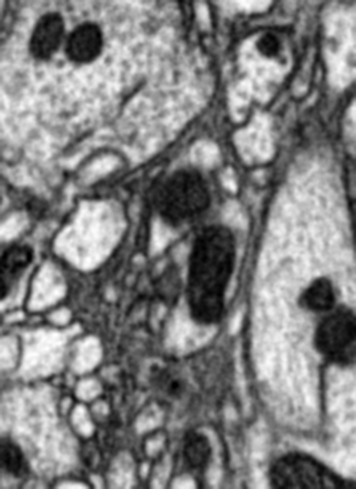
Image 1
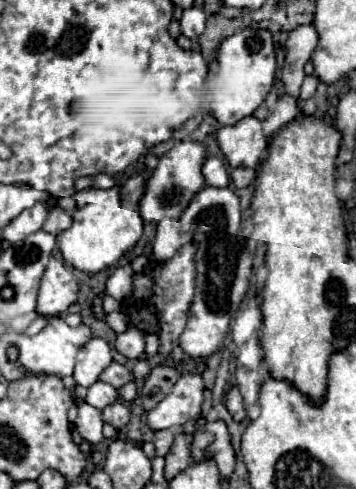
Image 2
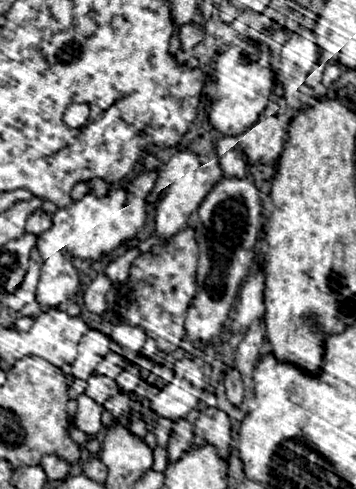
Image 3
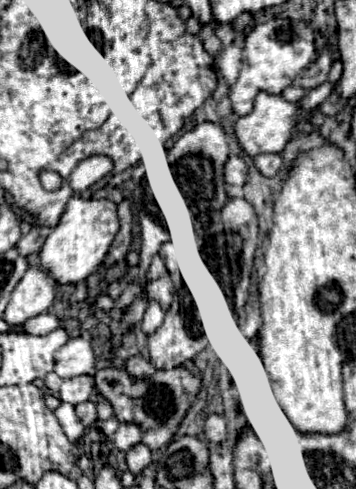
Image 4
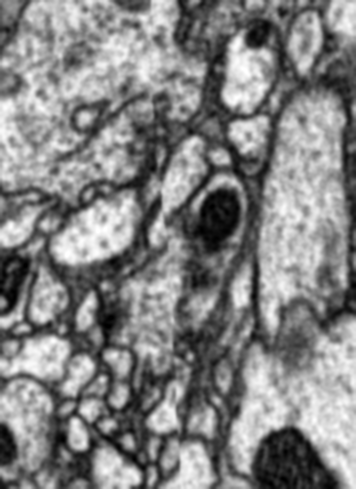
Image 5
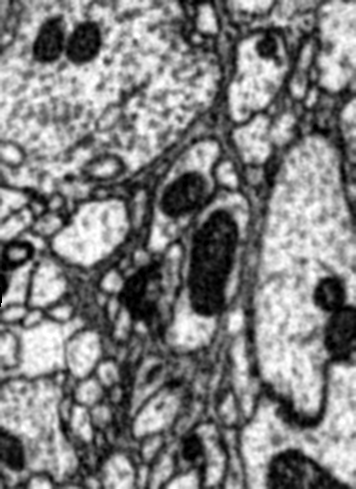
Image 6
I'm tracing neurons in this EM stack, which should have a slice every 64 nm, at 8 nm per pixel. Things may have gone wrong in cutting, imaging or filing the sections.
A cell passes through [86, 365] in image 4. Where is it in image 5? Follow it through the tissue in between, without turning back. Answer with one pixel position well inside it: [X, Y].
[82, 369]

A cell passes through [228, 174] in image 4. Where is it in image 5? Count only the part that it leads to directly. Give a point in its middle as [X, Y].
[220, 157]

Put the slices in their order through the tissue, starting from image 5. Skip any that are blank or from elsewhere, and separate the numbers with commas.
5, 3, 2, 6, 1, 4

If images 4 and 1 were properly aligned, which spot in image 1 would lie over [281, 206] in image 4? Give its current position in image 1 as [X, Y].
[274, 215]

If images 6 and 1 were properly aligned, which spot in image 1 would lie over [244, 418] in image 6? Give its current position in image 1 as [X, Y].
[242, 418]

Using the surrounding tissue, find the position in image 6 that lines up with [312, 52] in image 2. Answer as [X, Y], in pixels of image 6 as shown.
[317, 57]

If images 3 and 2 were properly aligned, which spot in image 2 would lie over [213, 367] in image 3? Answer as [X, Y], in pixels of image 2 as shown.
[213, 377]

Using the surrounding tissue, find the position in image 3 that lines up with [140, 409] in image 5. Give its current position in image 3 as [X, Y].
[150, 389]

